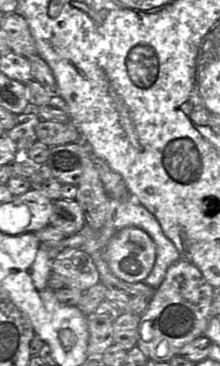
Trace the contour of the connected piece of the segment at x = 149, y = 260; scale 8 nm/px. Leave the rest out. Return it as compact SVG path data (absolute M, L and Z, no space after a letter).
M129 226L117 231L108 241L105 261L111 272L129 282L143 282L156 260L156 245L144 230Z

